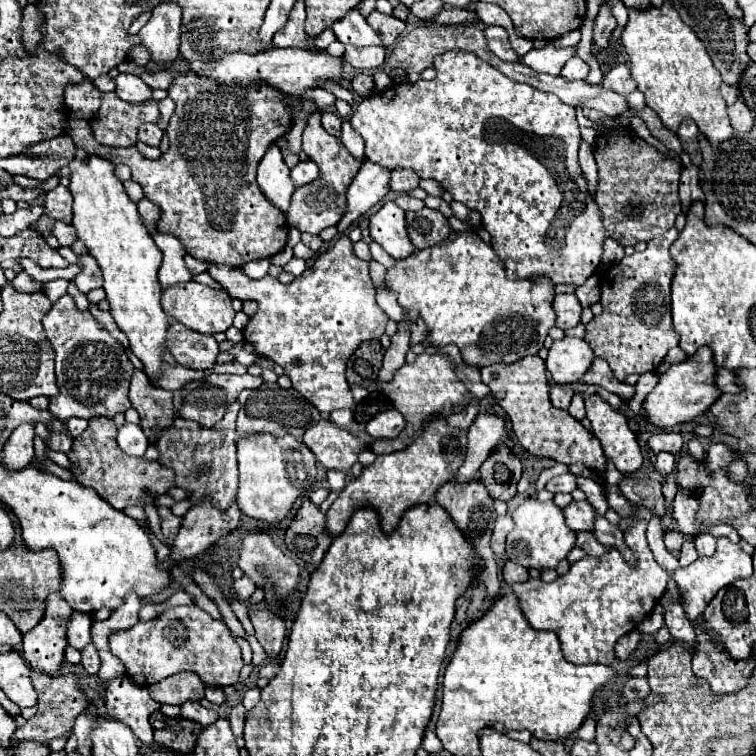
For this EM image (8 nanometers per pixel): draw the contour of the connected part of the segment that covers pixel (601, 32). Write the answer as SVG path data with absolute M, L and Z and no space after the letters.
M603 4L597 18L595 18L595 28L593 28L593 44L595 44L597 50L607 48L609 36L611 36L615 26L617 26L617 22L609 12L609 4Z

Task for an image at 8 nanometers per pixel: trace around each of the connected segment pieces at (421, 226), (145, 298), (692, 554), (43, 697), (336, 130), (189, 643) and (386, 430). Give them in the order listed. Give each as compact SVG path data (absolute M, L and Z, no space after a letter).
M431 208L419 212L407 212L407 232L415 248L429 248L437 242L443 242L451 234L447 218Z
M77 148L69 170L73 226L103 272L103 290L111 304L109 312L113 320L129 338L131 352L143 362L145 374L155 382L161 374L161 354L167 350L165 336L169 328L169 316L161 308L161 286L157 280L163 254L147 232L137 204L125 194L123 182L115 176L115 164Z
M693 540L685 541L682 545L679 557L680 566L688 566L698 558L698 552Z
M33 672L31 676L33 686L39 694L39 710L37 714L27 720L25 726L19 726L13 742L17 740L37 740L37 742L51 742L53 738L69 732L73 728L73 720L85 710L87 706L87 694L81 690L79 684L79 676L77 674L61 674L61 676L47 676L47 674L39 674Z
M323 113L321 116L323 128L331 135L340 138L342 120L333 113Z
M177 606L149 622L137 622L129 630L115 632L109 646L139 686L157 684L177 672L193 672L203 684L223 688L237 684L243 668L241 648L229 628L197 606Z
M385 410L367 424L367 434L371 438L397 438L403 428L405 428L403 416L397 410Z

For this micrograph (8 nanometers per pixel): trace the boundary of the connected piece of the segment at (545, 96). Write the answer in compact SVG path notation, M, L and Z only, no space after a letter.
M447 52L435 58L435 70L437 76L427 82L427 80L419 80L415 84L403 82L397 86L391 86L383 92L377 92L371 98L365 98L359 102L359 106L355 106L349 122L353 124L353 130L357 134L363 136L365 140L365 156L367 160L381 164L389 170L395 168L411 168L417 172L419 178L429 178L435 180L443 186L443 190L447 190L453 200L463 202L469 210L477 210L481 214L481 222L483 228L491 234L491 246L497 252L497 256L505 262L507 268L507 276L513 280L525 280L525 278L537 278L537 276L547 276L551 278L555 284L575 284L581 286L599 266L601 256L603 256L603 242L607 238L603 222L601 222L601 210L597 210L597 204L593 200L593 196L587 190L587 182L585 176L581 174L581 166L577 162L577 148L581 142L581 134L579 134L579 124L575 118L575 108L563 104L555 94L549 92L541 92L537 88L531 88L527 84L517 84L513 80L509 80L507 76L503 76L497 68L489 66L485 60L477 58L475 54L469 52Z

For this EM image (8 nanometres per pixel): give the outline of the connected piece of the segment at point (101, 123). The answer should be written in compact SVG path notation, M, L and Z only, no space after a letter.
M105 92L101 100L101 110L89 122L95 140L105 146L135 146L139 126L159 118L157 100L129 104L117 98L115 92Z

